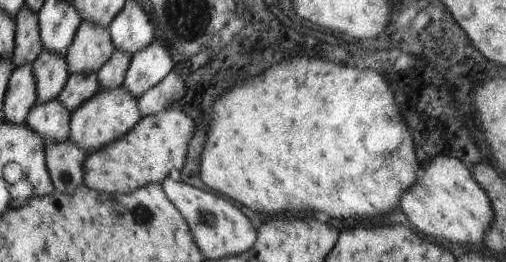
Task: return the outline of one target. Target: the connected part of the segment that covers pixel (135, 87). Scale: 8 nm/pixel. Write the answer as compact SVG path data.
M158 39L131 57L123 86L132 98L144 96L159 85L172 71L175 63L168 47Z

